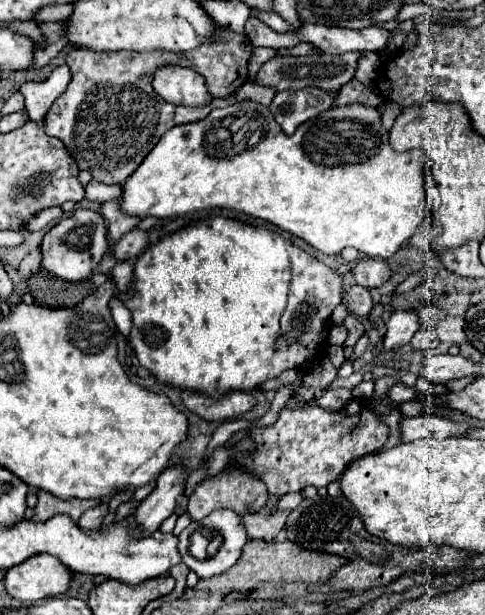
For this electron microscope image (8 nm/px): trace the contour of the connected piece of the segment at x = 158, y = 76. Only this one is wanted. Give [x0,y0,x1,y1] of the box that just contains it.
[153,65,211,107]

